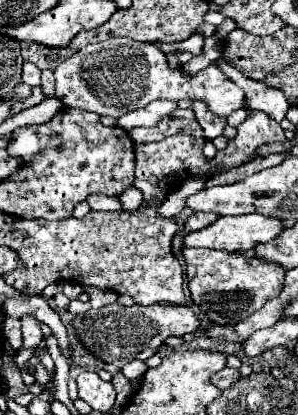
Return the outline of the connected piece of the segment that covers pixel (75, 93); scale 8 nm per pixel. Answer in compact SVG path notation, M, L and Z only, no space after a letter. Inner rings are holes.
M109 38L105 42L89 44L61 62L55 70L57 98L67 108L79 108L99 116L119 118L131 110L145 108L153 100L207 100L209 110L219 116L229 116L243 106L243 90L225 78L225 74L209 64L195 76L185 76L181 68L171 70L165 54L145 42L129 38Z

